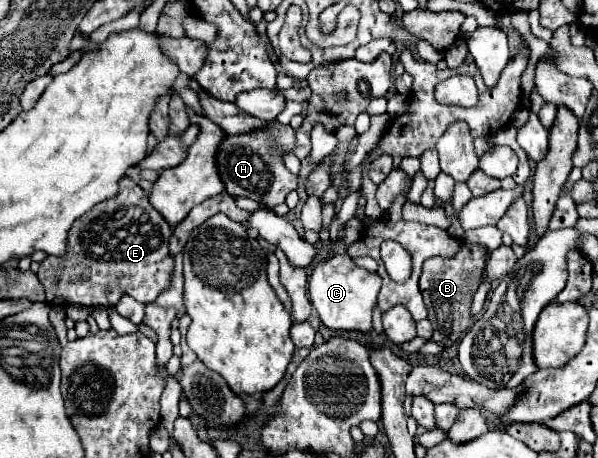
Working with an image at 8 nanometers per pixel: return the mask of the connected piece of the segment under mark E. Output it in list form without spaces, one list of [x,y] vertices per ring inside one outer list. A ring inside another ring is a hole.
[[[129,177],[121,179],[119,193],[103,203],[97,203],[69,231],[67,253],[63,257],[47,257],[39,267],[39,281],[45,287],[49,305],[83,305],[83,307],[113,307],[121,295],[131,295],[141,303],[155,301],[171,285],[173,255],[169,253],[169,237],[173,229],[149,203],[149,193]]]

